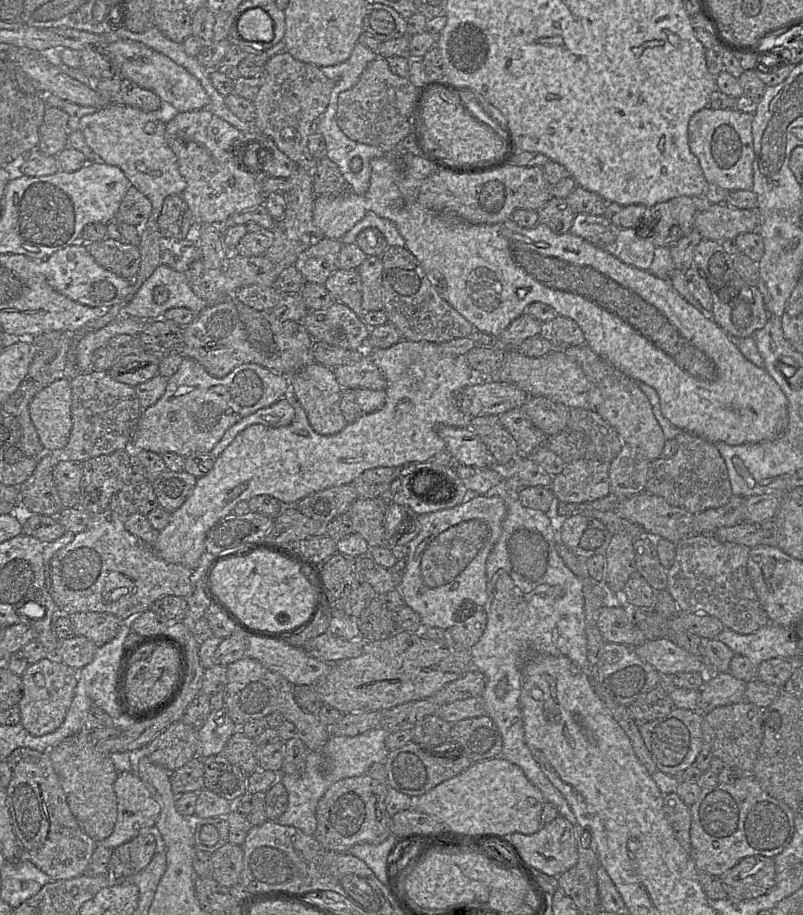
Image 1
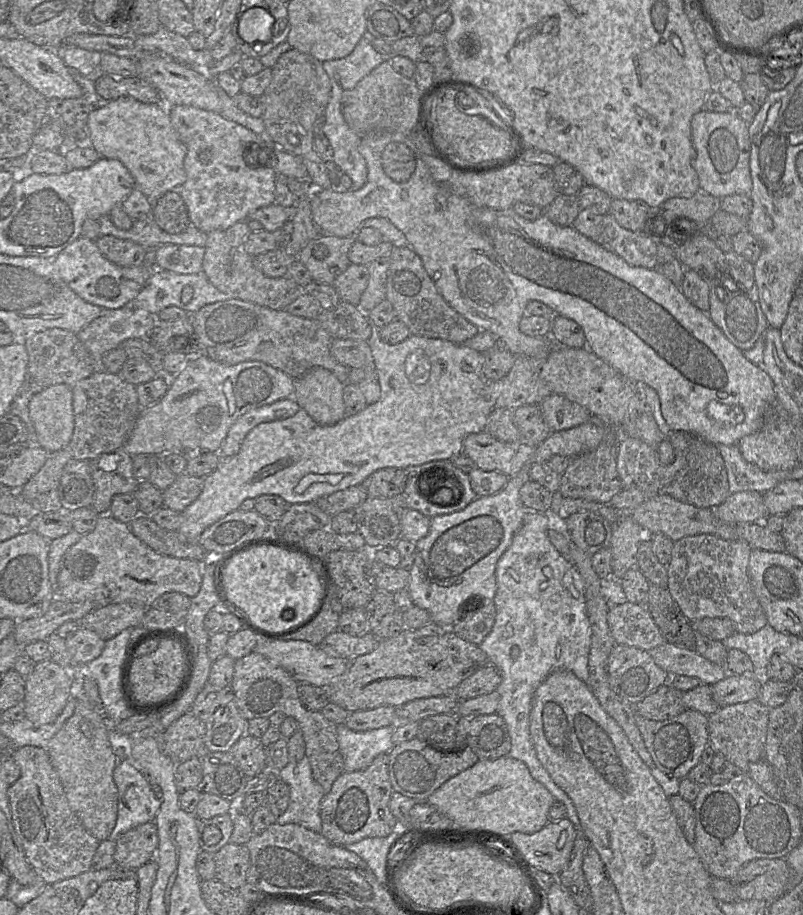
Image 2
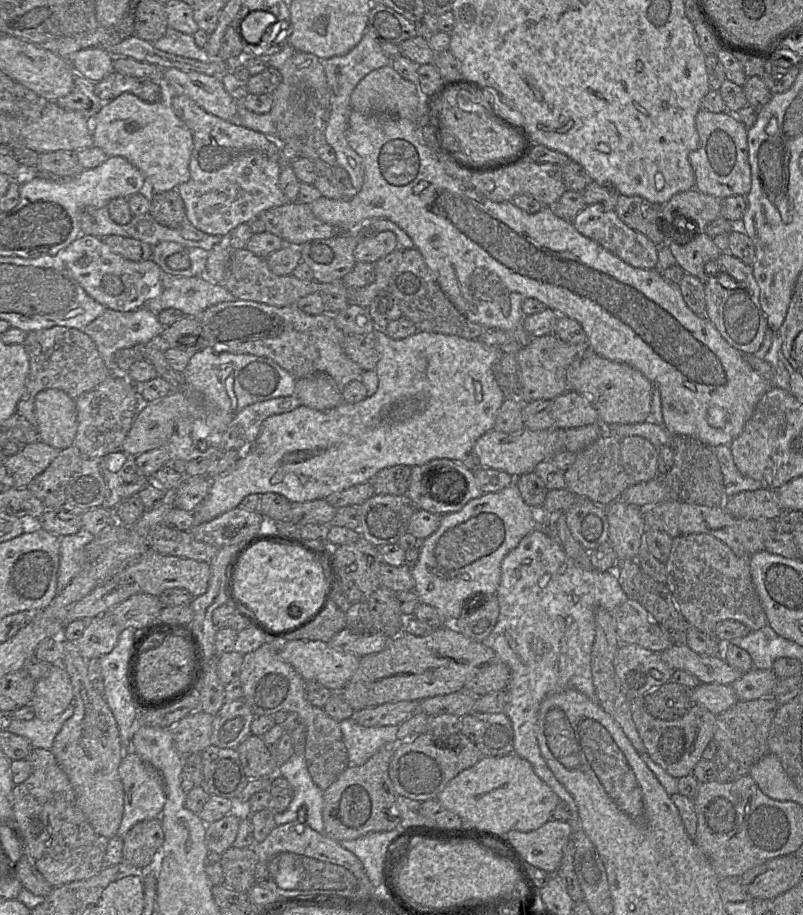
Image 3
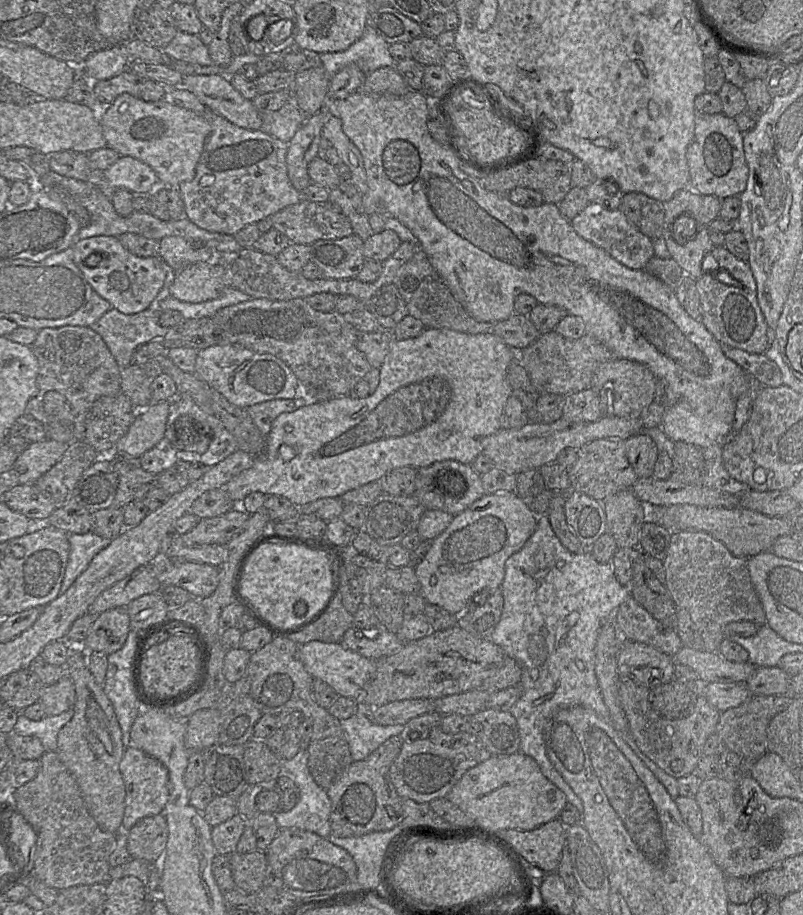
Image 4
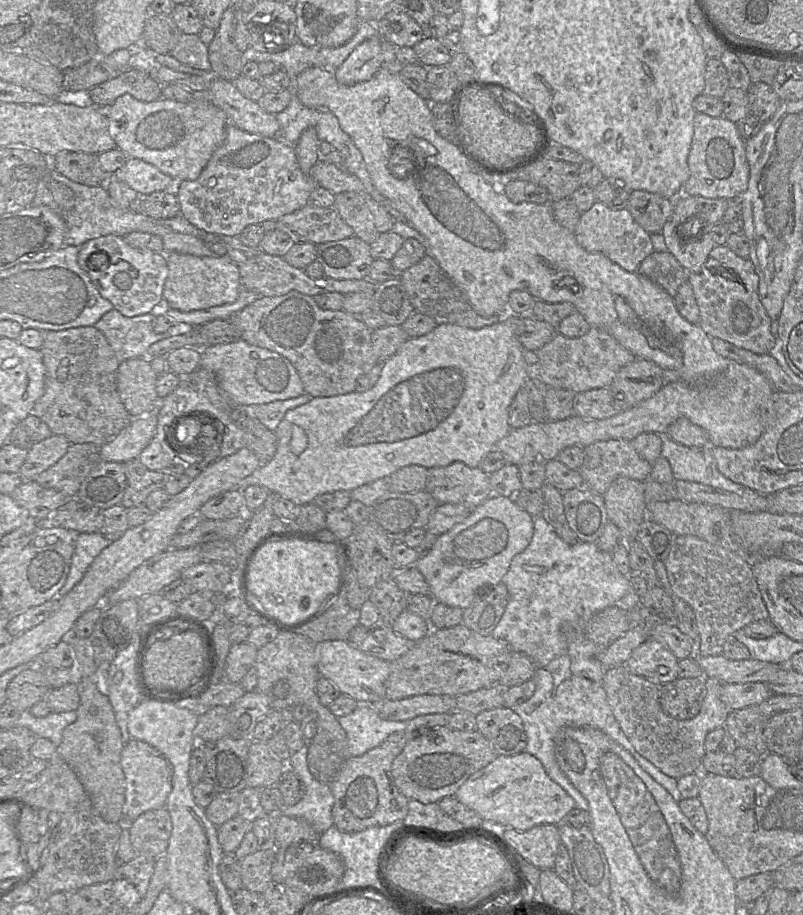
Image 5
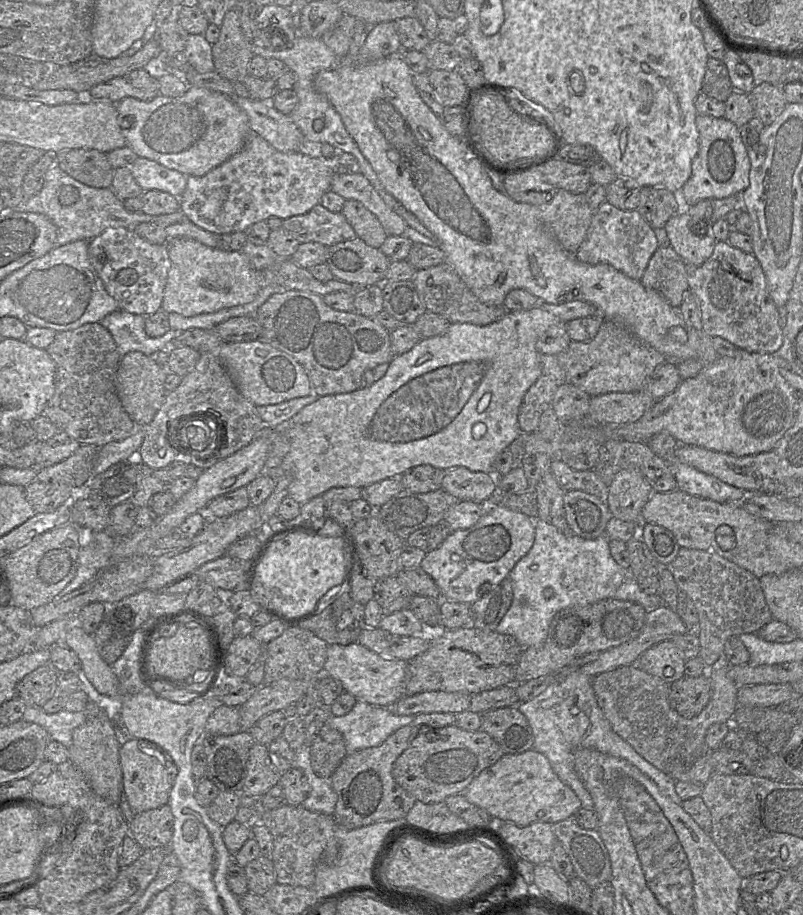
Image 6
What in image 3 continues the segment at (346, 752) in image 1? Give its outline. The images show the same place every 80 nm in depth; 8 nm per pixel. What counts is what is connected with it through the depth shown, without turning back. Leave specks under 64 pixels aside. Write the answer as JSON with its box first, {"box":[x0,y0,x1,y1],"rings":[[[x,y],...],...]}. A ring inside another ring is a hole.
{"box":[274,719,398,834],"rings":[[[352,719],[339,722],[350,766],[361,766],[386,743],[397,741],[398,726],[364,727]],[[293,754],[278,767],[277,774],[289,782],[294,790],[294,796],[284,812],[274,814],[276,826],[297,821],[299,808],[306,807],[306,818],[303,823],[312,830],[324,834],[322,818],[324,791],[313,783],[304,754]]]}

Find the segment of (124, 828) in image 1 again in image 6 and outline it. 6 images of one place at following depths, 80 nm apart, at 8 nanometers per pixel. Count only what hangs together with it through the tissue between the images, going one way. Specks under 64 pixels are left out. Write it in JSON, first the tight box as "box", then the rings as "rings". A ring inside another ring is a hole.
{"box":[120,739,177,814],"rings":[[[130,739],[121,746],[120,764],[123,774],[124,793],[134,814],[168,804],[177,773],[171,773],[159,756],[148,752],[140,739]]]}

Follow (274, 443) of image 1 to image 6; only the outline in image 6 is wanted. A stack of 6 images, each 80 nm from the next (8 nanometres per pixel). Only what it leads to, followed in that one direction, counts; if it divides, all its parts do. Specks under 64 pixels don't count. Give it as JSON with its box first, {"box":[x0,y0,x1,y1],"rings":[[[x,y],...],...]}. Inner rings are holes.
{"box":[265,304,566,505],"rings":[[[541,304],[530,310],[506,312],[501,319],[486,326],[469,323],[451,324],[442,334],[421,339],[408,352],[395,356],[389,362],[386,374],[371,386],[348,393],[321,396],[310,405],[302,408],[292,417],[284,430],[290,442],[290,451],[283,459],[277,471],[265,472],[274,477],[277,475],[290,475],[291,483],[288,488],[288,496],[301,505],[317,496],[323,495],[331,488],[348,486],[364,488],[388,478],[399,478],[407,470],[420,465],[431,465],[442,470],[465,467],[472,472],[495,475],[494,461],[496,457],[508,449],[521,436],[518,425],[518,411],[524,395],[543,374],[540,354],[536,350],[536,342],[550,327],[556,325],[564,326],[564,324],[566,323],[563,323],[547,311]]]}

